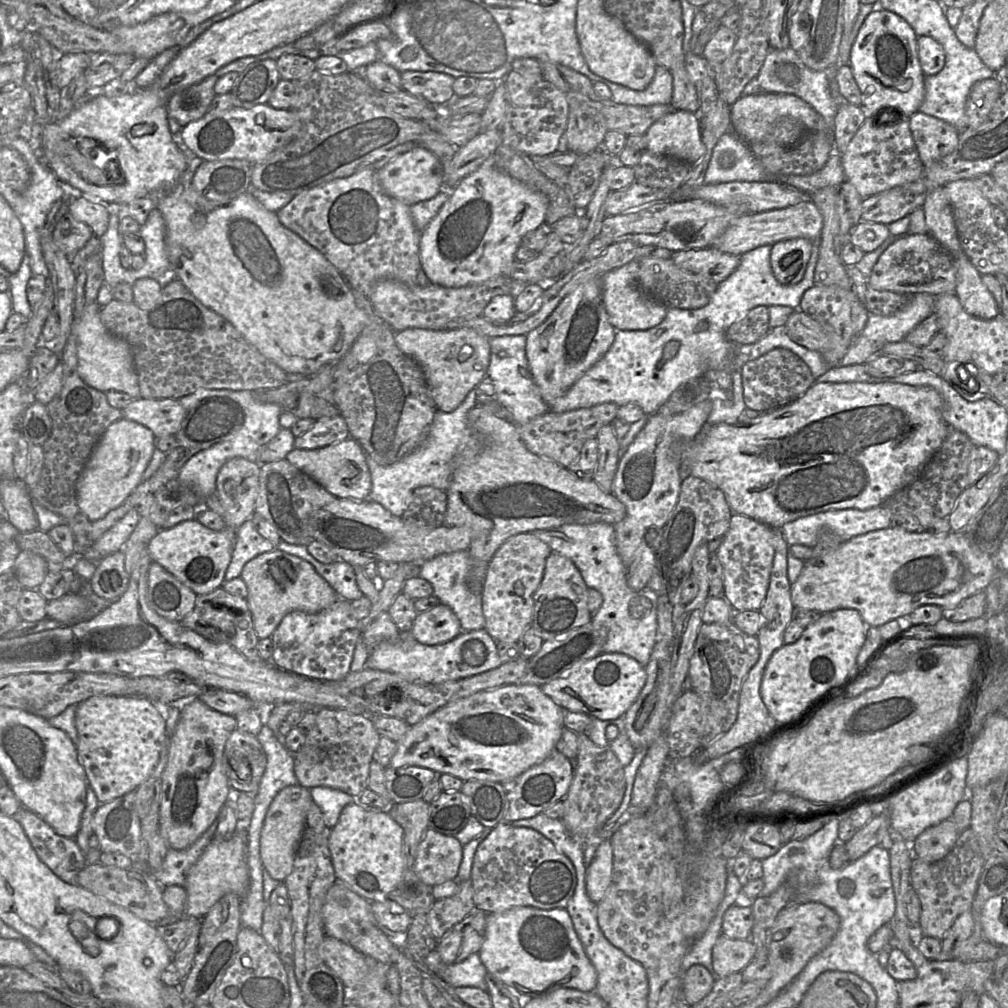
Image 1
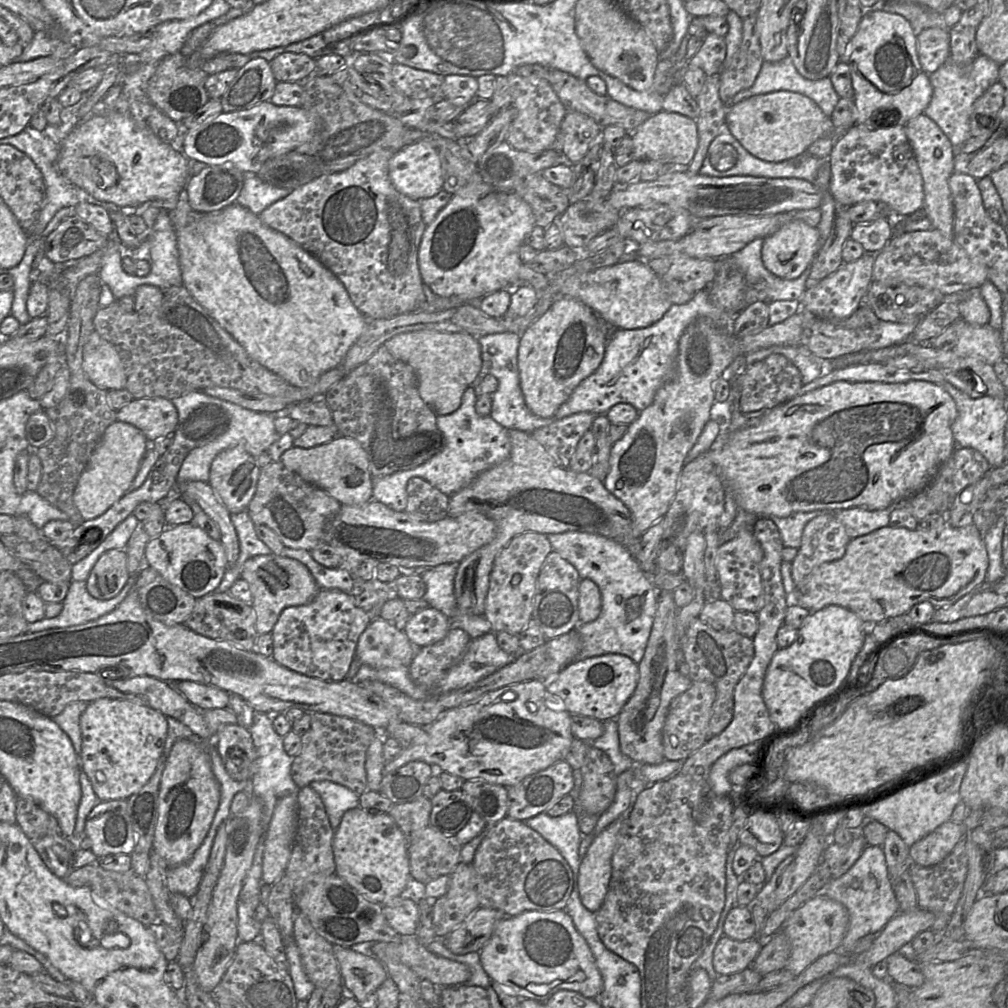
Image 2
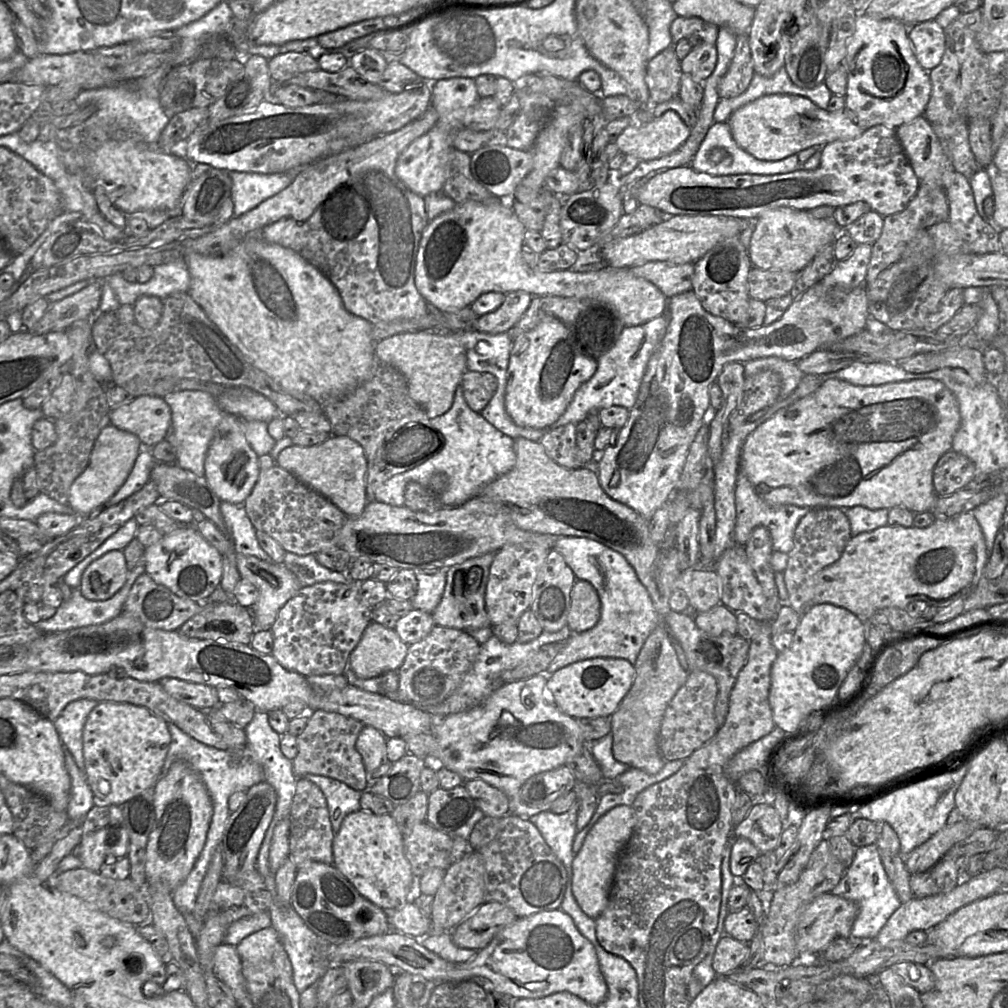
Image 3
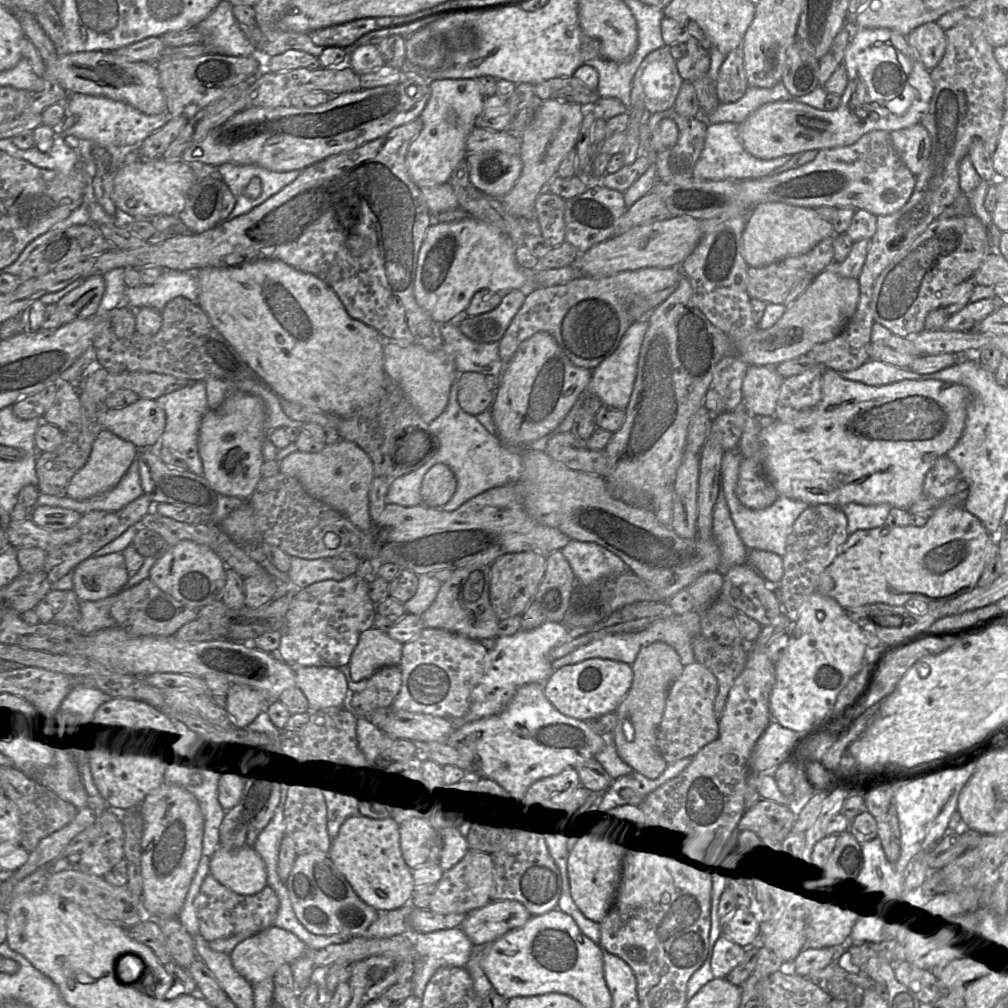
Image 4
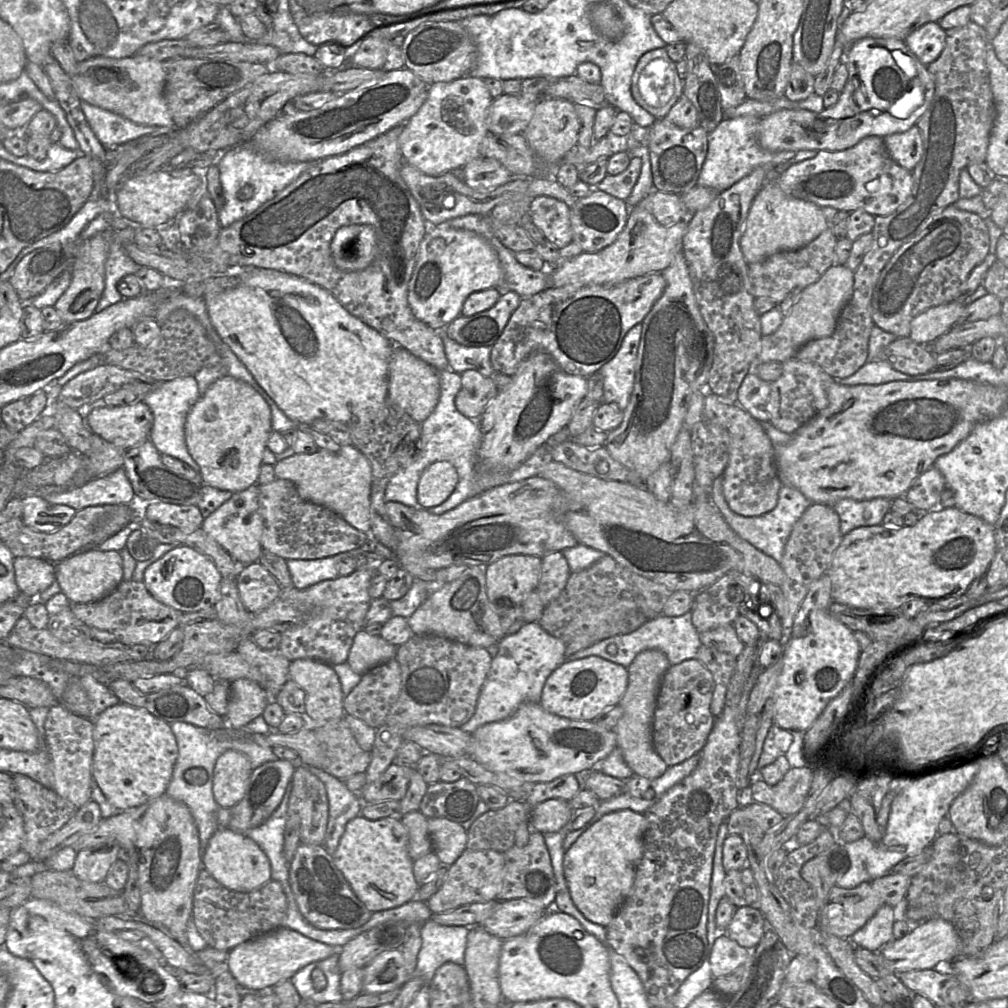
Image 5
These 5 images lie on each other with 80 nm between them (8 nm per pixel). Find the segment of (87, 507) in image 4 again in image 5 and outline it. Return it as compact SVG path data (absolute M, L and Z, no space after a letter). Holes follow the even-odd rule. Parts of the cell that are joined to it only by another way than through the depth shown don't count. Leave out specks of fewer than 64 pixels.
M123 468L94 478L82 486L43 496L52 504L63 504L76 511L88 506L106 504L131 504L135 494Z

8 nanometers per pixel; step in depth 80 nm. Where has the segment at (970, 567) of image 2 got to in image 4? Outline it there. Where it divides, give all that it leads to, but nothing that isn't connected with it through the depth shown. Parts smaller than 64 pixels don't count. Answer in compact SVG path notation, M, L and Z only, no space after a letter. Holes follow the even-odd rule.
M943 506L929 516L925 525L921 527L907 525L907 526L888 526L882 525L873 529L861 529L850 534L846 542L839 548L838 555L834 561L821 574L818 592L833 598L841 607L857 608L864 605L885 603L893 606L904 606L904 604L911 598L922 599L927 603L945 603L963 593L974 589L977 585L987 563L996 555L997 545L993 542L992 536L988 533L981 521L965 510L961 506Z

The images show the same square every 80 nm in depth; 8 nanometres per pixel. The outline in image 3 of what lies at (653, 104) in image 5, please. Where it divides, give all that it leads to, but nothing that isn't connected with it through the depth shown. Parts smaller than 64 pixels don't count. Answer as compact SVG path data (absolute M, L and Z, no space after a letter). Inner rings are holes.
M673 45L667 47L647 63L645 82L655 104L678 97L683 72Z

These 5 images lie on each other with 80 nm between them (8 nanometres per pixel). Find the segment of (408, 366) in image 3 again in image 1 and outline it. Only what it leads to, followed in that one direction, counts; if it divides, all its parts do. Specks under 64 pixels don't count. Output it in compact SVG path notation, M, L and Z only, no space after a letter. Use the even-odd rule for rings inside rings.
M409 328L395 332L395 343L403 353L412 357L421 366L437 410L442 412L449 413L454 411L467 394L471 390L476 389L479 383L486 377L491 354L489 338L473 329L428 330Z

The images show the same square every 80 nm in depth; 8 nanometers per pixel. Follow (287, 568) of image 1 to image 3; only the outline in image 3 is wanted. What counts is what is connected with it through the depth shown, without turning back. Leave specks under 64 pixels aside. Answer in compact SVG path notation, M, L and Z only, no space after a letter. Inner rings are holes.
M236 553L236 565L241 578L250 581L258 590L258 599L250 607L254 630L270 630L280 609L304 587L301 586L297 577L284 564L270 563L251 555Z

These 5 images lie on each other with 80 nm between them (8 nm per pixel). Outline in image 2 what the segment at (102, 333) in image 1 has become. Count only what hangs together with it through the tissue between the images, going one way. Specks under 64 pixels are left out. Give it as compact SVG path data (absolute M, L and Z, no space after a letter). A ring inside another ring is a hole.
M96 331L84 345L82 368L87 378L100 389L125 389L126 373L119 352Z

